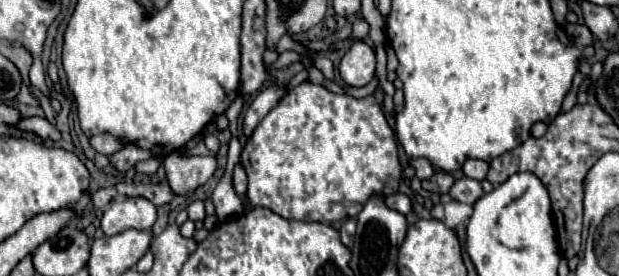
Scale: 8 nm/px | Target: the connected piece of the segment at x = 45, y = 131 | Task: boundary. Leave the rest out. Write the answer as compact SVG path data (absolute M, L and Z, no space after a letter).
M23 118L23 120L19 120L19 124L17 124L19 128L23 128L23 130L29 130L29 132L35 132L37 136L41 136L41 138L49 138L49 140L61 140L61 132L47 120L47 118Z

